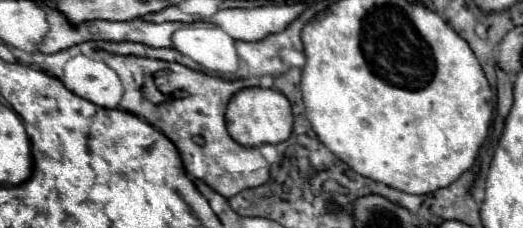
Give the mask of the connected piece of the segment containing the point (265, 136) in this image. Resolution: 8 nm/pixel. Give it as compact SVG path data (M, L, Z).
M249 87L241 89L227 105L225 123L229 135L243 147L259 147L259 145L277 145L289 139L293 131L293 115L287 97L275 89Z

